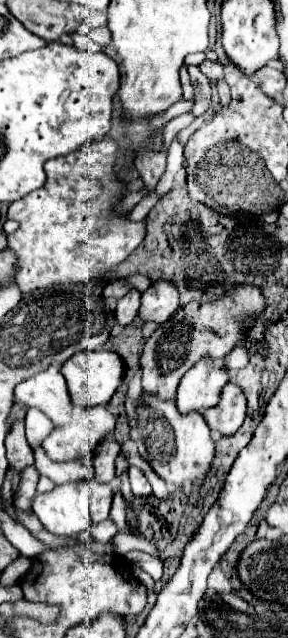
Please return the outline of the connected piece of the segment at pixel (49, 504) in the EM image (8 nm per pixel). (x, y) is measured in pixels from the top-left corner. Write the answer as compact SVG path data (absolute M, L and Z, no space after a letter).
M82 481L58 485L54 491L36 495L32 503L32 513L40 519L46 531L54 535L74 537L90 529L90 517L80 513L78 495Z

